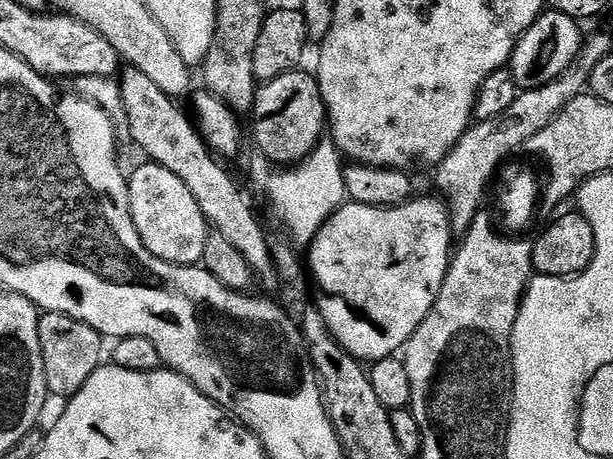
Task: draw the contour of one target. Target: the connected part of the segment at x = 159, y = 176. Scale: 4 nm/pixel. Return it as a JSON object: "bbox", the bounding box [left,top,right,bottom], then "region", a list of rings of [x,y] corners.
{"bbox":[128,163,210,266],"region":[[[155,163],[143,164],[130,173],[128,194],[130,195],[130,215],[134,219],[134,227],[138,227],[138,235],[142,239],[146,251],[150,251],[150,255],[154,255],[158,259],[169,261],[171,265],[199,266],[204,260],[210,226],[202,215],[198,202],[194,200],[194,195],[190,195],[190,187],[186,187],[186,183],[182,183],[182,179],[178,179],[178,175],[166,171],[166,167]]]}

